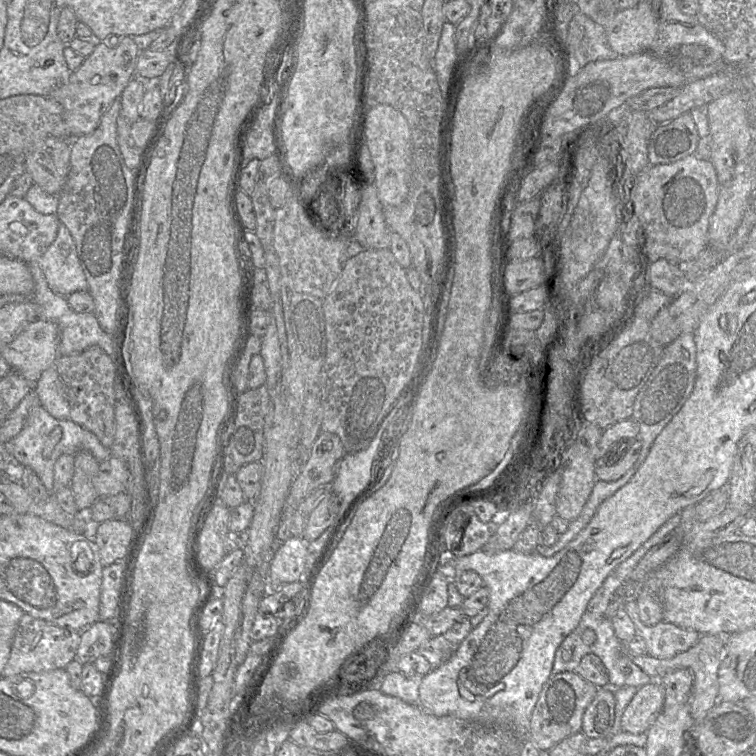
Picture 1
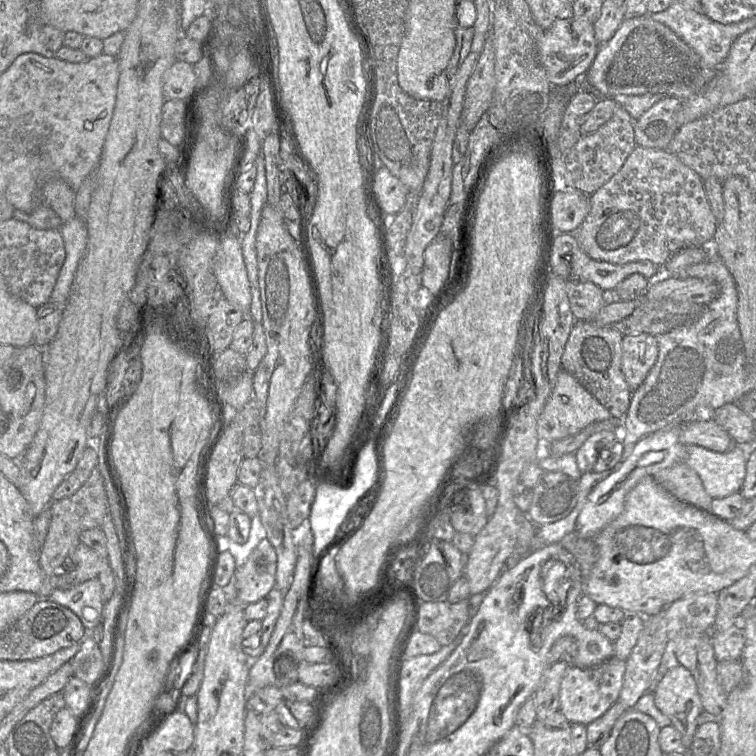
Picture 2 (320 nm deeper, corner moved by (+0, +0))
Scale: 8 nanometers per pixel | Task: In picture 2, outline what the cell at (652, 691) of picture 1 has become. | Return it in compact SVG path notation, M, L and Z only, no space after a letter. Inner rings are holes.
M681 665L670 668L663 675L652 694L657 708L670 719L671 725L680 732L684 746L691 751L694 733L698 726L697 719L704 711L697 685L691 672Z

